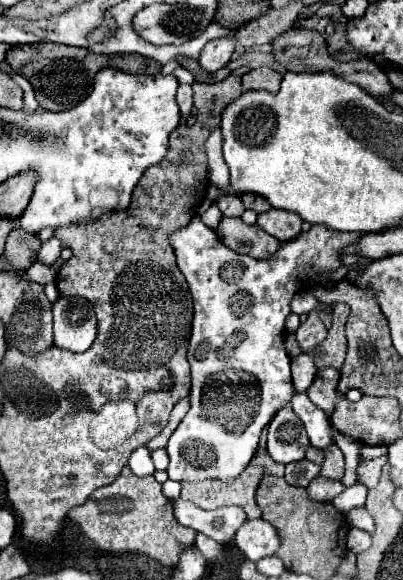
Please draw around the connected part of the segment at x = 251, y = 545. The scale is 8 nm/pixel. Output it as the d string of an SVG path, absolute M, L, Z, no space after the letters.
M263 518L245 520L237 530L233 542L251 562L273 556L281 544L277 530Z

